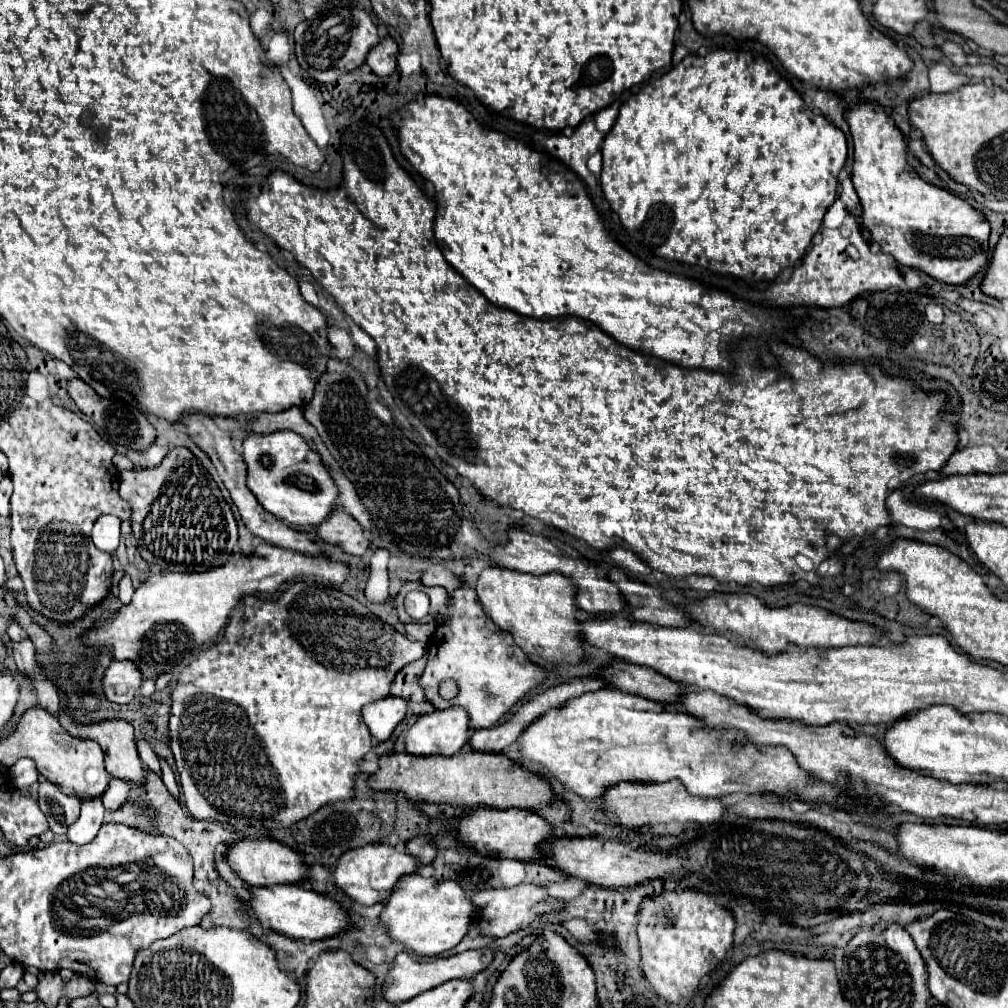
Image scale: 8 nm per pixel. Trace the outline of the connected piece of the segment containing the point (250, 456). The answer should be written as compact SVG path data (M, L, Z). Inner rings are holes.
M275 431L275 433L265 433L265 435L251 433L243 441L241 457L247 465L249 491L257 497L257 501L265 507L265 511L273 513L277 519L281 519L285 523L295 523L301 527L307 527L307 525L315 527L327 519L327 515L335 509L335 505L339 505L337 503L337 487L335 487L327 467L323 465L321 457L307 447L307 443L303 441L301 435L297 435L293 431Z

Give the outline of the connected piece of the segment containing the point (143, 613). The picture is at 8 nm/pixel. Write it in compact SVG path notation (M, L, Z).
M259 541L255 547L255 553L233 553L229 561L221 567L213 567L213 571L203 573L161 573L161 575L149 575L133 593L131 603L123 605L119 611L113 613L113 617L99 621L95 627L85 631L81 635L81 643L95 649L97 653L109 651L115 659L129 659L133 661L143 679L157 679L165 671L175 671L181 667L199 647L211 643L223 625L231 619L231 613L237 611L237 605L247 595L273 595L279 591L279 587L295 577L323 577L335 585L343 585L351 577L351 567L343 561L337 561L325 553L319 555L307 555L299 553L295 549L285 549L279 545L271 545L265 541Z

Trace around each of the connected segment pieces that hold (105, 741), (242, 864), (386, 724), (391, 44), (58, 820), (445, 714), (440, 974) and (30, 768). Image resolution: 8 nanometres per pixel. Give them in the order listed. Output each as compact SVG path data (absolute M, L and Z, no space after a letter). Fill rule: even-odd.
M57 685L59 697L61 697L61 713L59 713L59 721L63 725L63 729L69 735L77 735L81 739L93 739L101 745L103 755L105 755L105 769L109 771L109 775L113 777L121 777L121 779L129 779L133 783L141 783L143 781L143 769L141 769L141 759L135 747L135 739L133 739L133 725L125 719L105 719L99 723L89 723L89 725L81 725L75 723L73 717L69 715L69 707L67 707L67 693Z
M241 839L227 849L225 863L233 869L237 877L241 877L249 885L277 885L277 883L299 883L307 879L307 869L291 847L275 841L275 839Z
M389 695L385 699L377 699L373 703L367 703L363 707L363 721L367 723L371 735L379 741L389 739L397 723L407 713L407 701L395 695Z
M387 37L377 47L373 47L373 51L369 51L365 63L373 69L373 73L385 77L397 69L397 55L399 55L397 43L391 37Z
M41 781L37 791L37 803L49 821L49 829L55 835L67 833L69 825L77 819L79 811L79 797L65 795L63 789L51 781Z
M461 707L417 717L405 733L409 755L453 755L469 741L469 715Z
M477 949L477 951L465 951L459 955L451 955L449 959L435 959L435 961L419 961L413 959L407 953L399 953L393 961L393 967L381 987L381 995L389 1005L399 1005L403 1001L413 999L415 995L435 989L451 979L471 979L473 975L477 975L479 971L483 971L489 963L493 961L493 951L491 949Z
M19 759L13 765L11 777L13 777L13 783L17 789L25 789L25 787L33 785L35 781L39 781L39 771L35 769L35 763L31 759Z

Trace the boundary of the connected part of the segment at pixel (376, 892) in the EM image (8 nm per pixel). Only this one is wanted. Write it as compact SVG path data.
M379 843L379 845L365 845L359 849L345 851L339 857L335 869L331 869L331 879L333 879L335 887L341 889L353 903L371 907L375 903L383 903L389 897L389 891L393 891L395 881L401 875L407 875L413 871L419 871L419 867L409 853L397 851L391 845Z

